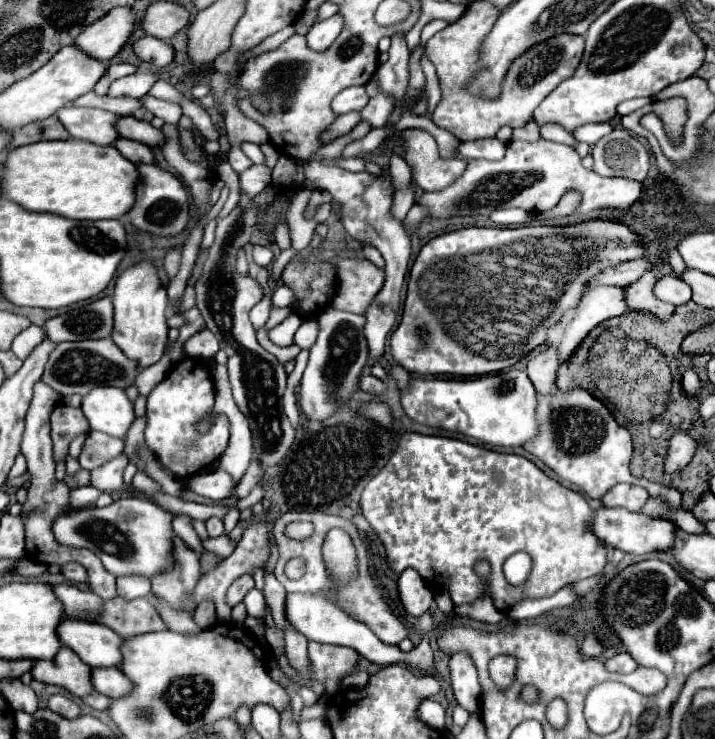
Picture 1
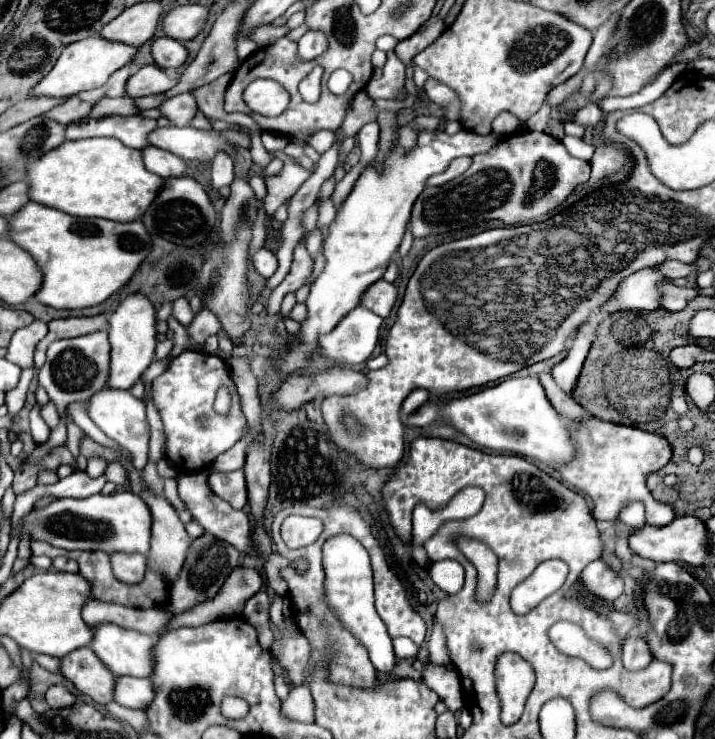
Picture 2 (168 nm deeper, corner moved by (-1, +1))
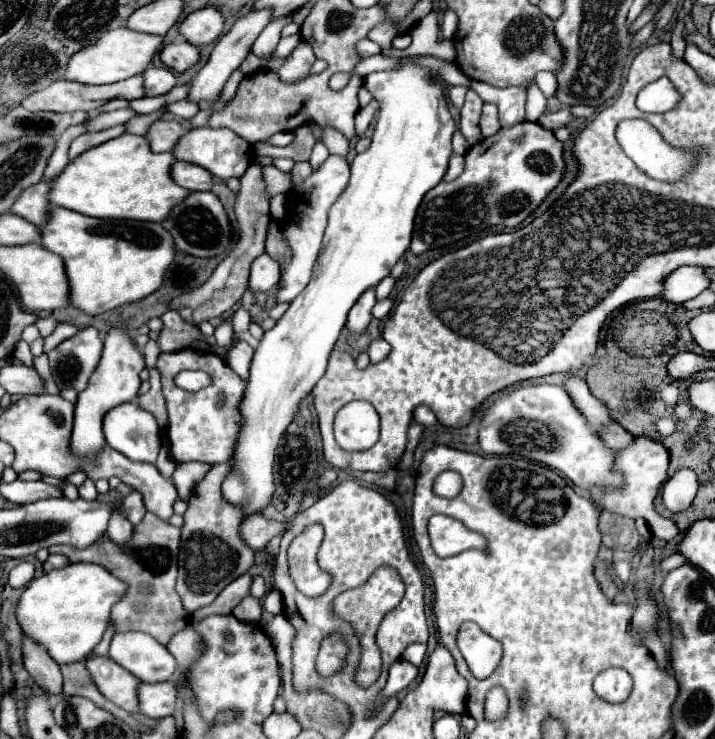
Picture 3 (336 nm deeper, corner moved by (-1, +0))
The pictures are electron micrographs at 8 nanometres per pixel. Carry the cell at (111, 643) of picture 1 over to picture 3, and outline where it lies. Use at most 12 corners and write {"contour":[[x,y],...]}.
{"contour":[[147,633],[113,635],[109,657],[145,683],[175,657]]}

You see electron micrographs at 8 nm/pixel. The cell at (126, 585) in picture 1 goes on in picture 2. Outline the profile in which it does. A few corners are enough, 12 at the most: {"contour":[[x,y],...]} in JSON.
{"contour":[[113,554],[113,574],[133,586],[145,576],[145,556]]}

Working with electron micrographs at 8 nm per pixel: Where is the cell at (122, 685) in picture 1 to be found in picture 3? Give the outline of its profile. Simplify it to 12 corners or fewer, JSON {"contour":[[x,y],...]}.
{"contour":[[171,681],[139,687],[141,713],[163,719],[175,713]]}

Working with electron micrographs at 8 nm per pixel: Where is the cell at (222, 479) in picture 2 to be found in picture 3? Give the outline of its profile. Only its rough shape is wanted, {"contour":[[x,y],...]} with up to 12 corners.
{"contour":[[229,463],[187,499],[175,587],[187,613],[255,563],[239,507],[221,497]]}

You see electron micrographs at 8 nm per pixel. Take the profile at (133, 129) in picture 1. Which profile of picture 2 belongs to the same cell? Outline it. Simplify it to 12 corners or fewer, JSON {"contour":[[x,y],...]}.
{"contour":[[155,128],[149,144],[183,160],[233,152],[217,130]]}

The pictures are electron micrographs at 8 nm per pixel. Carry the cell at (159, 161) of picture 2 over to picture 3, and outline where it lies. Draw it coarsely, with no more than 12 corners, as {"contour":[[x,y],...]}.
{"contour":[[177,161],[173,179],[189,191],[211,191],[215,181],[207,169]]}

